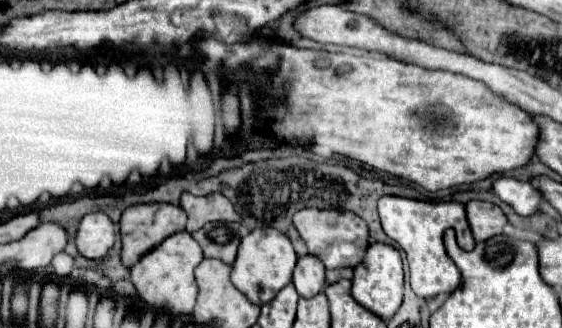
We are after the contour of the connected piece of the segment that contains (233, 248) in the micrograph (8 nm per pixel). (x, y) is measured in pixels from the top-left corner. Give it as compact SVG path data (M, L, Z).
M207 223L193 233L193 239L201 245L207 259L221 259L231 265L237 257L237 247L241 241L237 227L237 223Z

